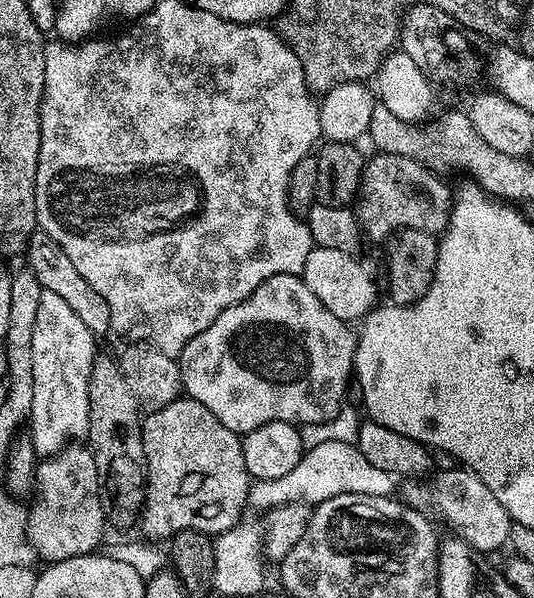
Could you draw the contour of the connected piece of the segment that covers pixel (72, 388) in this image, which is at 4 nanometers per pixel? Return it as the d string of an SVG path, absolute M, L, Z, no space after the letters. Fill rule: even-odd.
M41 291L39 312L35 315L35 332L27 339L27 357L33 369L33 395L31 412L27 419L28 435L33 439L33 447L39 456L52 456L61 451L70 440L81 440L88 432L88 381L91 378L93 362L99 355L98 339L75 316L75 311L55 292Z

